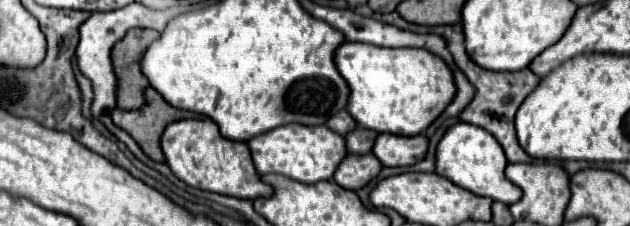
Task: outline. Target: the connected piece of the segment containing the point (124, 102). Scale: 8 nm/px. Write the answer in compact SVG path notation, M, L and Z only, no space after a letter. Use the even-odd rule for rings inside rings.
M131 29L113 47L113 67L119 79L117 107L119 109L141 109L145 103L145 89L149 87L147 77L141 71L141 59L147 47L159 39L157 31Z

